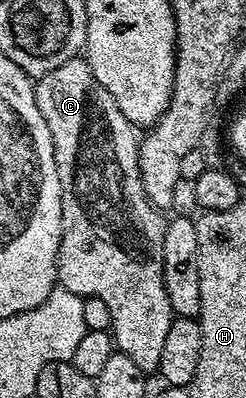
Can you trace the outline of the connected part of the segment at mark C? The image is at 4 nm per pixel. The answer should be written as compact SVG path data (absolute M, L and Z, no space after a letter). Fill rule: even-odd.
M86 57L70 58L61 68L53 68L53 72L42 75L35 82L35 99L37 108L41 108L41 116L45 116L45 124L49 124L49 136L53 140L53 156L57 164L57 176L61 180L61 200L63 201L63 231L59 241L59 260L57 263L57 282L62 289L78 294L80 298L100 298L105 300L111 317L111 337L115 339L118 353L129 356L137 368L144 372L158 371L161 364L161 348L165 344L165 335L169 332L169 324L173 317L169 296L165 292L165 276L163 275L163 257L165 256L165 228L167 222L164 215L145 196L145 188L139 171L139 144L136 127L117 108L113 96L105 92L103 85L93 76L93 68L89 68Z

